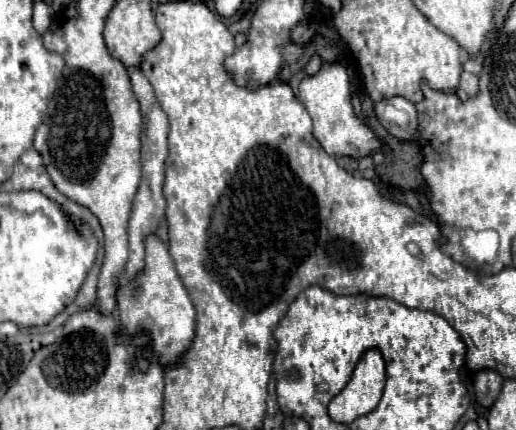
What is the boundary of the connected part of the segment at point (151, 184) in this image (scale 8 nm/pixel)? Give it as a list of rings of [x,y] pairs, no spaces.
[[[128,67],[128,75],[132,81],[132,89],[134,95],[140,103],[140,113],[142,113],[142,125],[144,125],[144,137],[142,137],[142,179],[140,179],[140,187],[138,193],[134,197],[132,203],[132,213],[130,213],[130,221],[128,221],[128,243],[130,243],[130,255],[128,255],[128,263],[126,263],[126,277],[130,279],[132,275],[136,275],[142,267],[144,267],[144,243],[142,239],[150,233],[158,231],[158,223],[160,219],[164,219],[164,209],[166,209],[166,201],[162,195],[162,183],[164,183],[164,161],[168,157],[168,119],[154,95],[152,85],[148,83],[148,79],[142,75],[142,71],[138,67]]]

